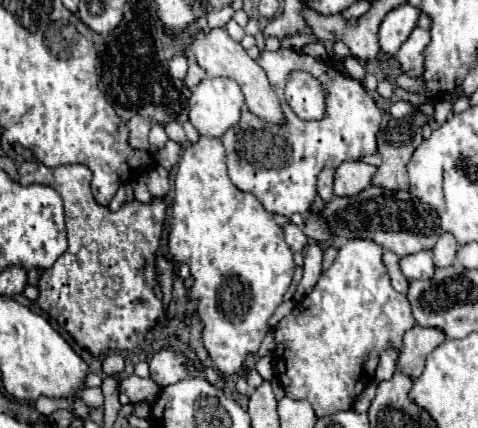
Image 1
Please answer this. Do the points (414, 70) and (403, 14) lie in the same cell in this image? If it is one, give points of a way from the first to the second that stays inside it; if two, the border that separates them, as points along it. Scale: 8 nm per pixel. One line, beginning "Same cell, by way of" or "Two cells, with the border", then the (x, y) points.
Two cells, with the border (396, 56), (396, 53), (400, 50), (400, 47), (404, 44), (404, 41), (408, 39), (410, 33), (412, 33), (412, 31), (417, 26)

